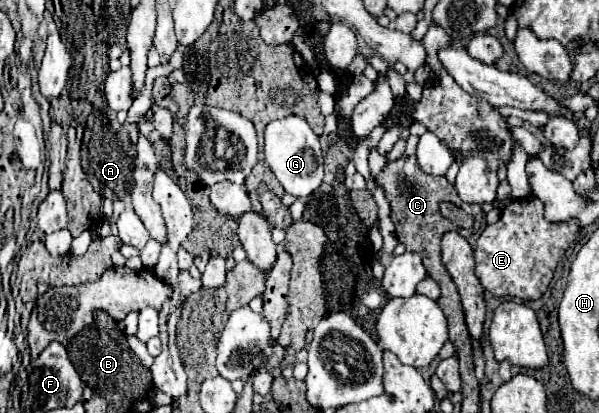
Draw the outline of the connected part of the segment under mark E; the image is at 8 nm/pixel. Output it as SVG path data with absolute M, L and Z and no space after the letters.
M526 197L512 201L498 223L488 225L476 243L476 277L482 287L496 297L518 297L522 301L534 301L548 289L554 269L570 243L578 237L578 223L548 223L544 219L544 207L538 199Z

